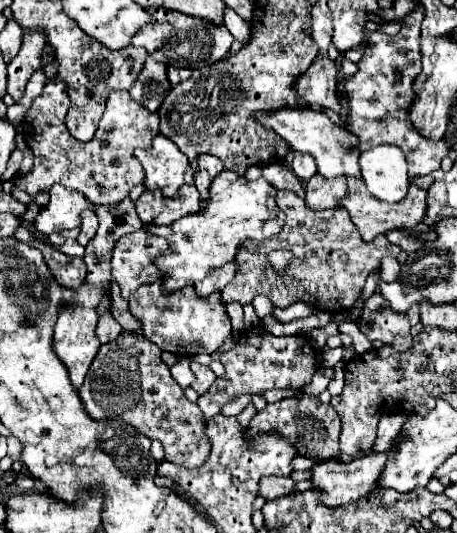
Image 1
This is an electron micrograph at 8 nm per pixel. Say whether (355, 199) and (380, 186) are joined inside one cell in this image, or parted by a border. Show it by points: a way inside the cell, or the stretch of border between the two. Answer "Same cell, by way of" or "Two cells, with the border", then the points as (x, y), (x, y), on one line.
Two cells, with the border (361, 179), (364, 181), (366, 188), (378, 200), (383, 200), (385, 203), (396, 203), (406, 198), (412, 182)

